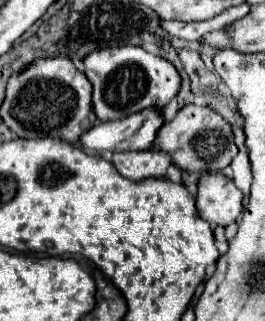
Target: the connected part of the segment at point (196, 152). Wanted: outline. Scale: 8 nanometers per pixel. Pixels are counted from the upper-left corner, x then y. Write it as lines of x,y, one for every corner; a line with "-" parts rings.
196,104
184,106
174,120
164,124
164,128
160,128
156,136
154,146
168,152
178,168
190,172
222,170
238,154
238,146
232,136
232,126
214,108
196,106

